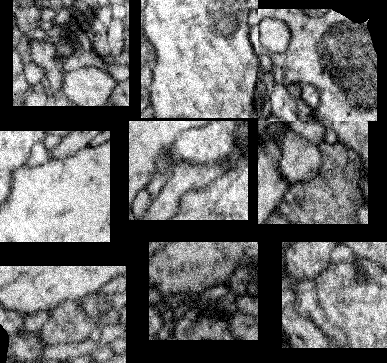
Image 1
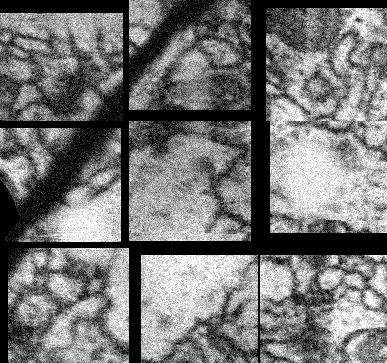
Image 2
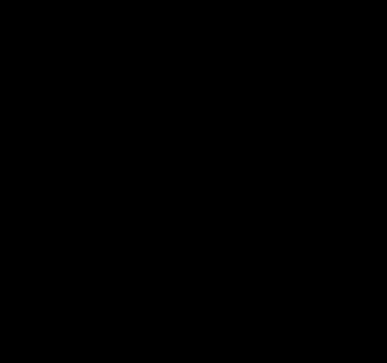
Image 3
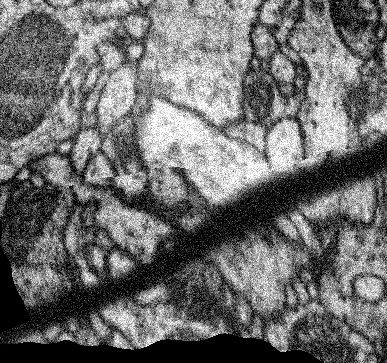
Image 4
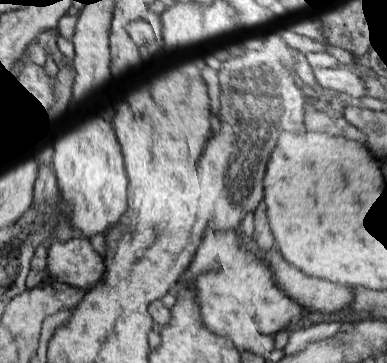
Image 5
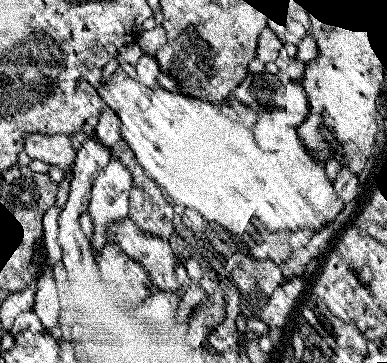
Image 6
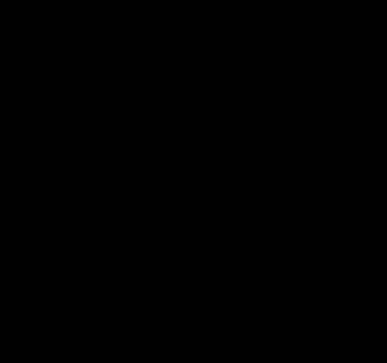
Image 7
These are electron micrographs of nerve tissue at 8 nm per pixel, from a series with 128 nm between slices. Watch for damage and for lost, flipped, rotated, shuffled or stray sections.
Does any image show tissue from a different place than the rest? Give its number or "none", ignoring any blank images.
none

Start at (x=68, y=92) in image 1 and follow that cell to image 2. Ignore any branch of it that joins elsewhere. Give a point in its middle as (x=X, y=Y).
(x=274, y=281)

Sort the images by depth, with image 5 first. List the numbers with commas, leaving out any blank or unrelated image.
5, 1, 2, 4, 6

